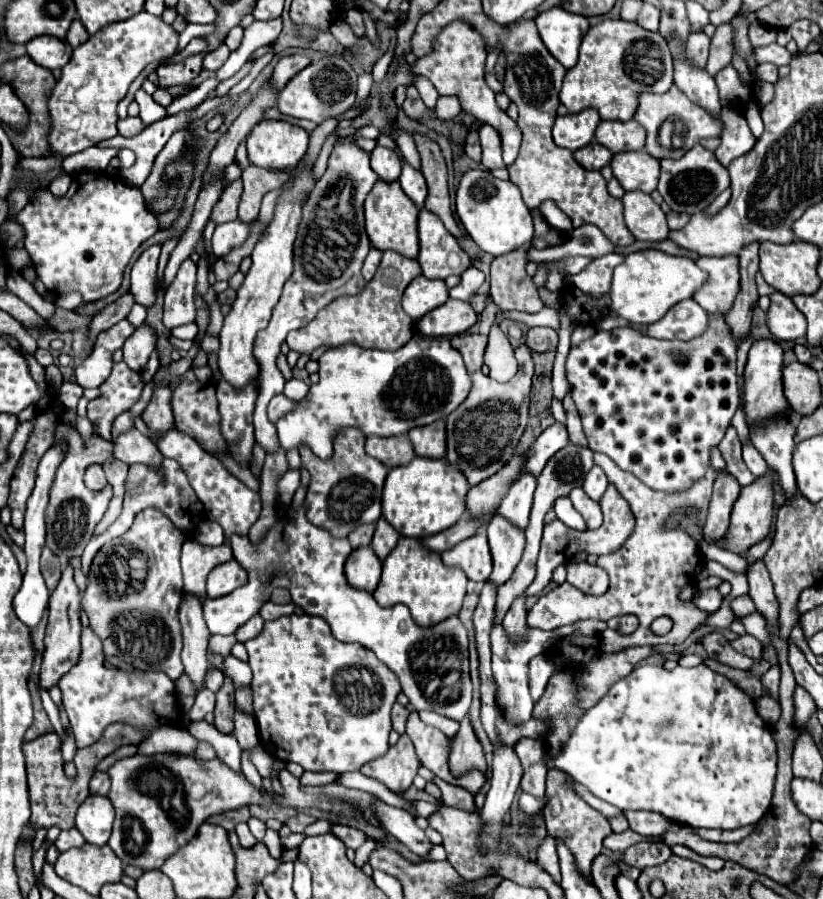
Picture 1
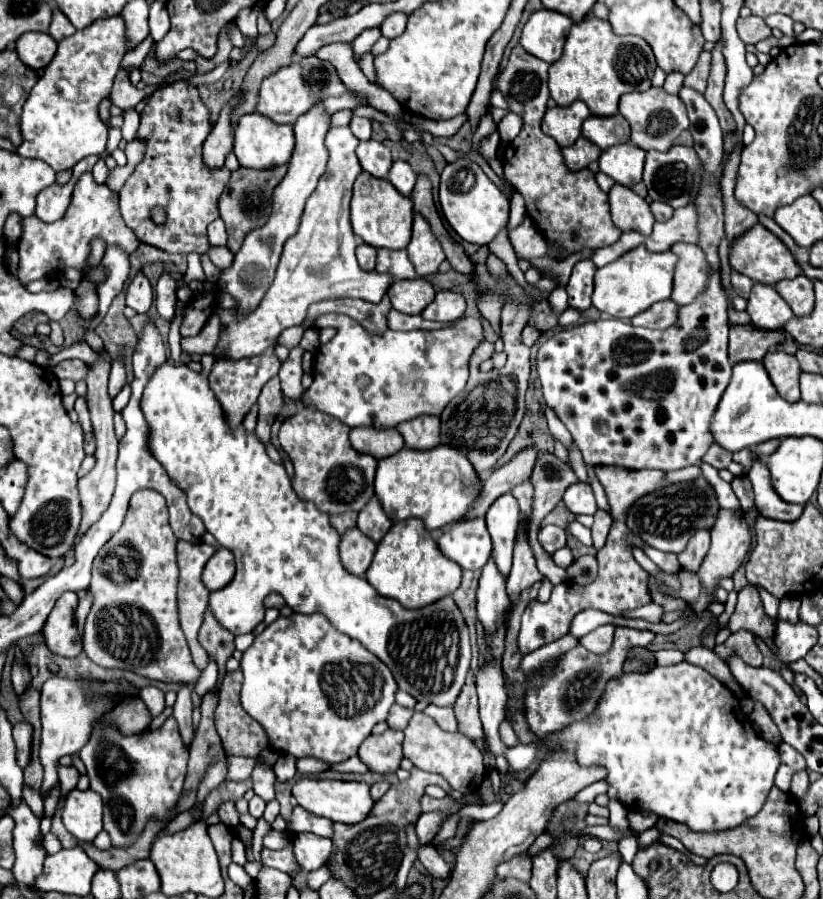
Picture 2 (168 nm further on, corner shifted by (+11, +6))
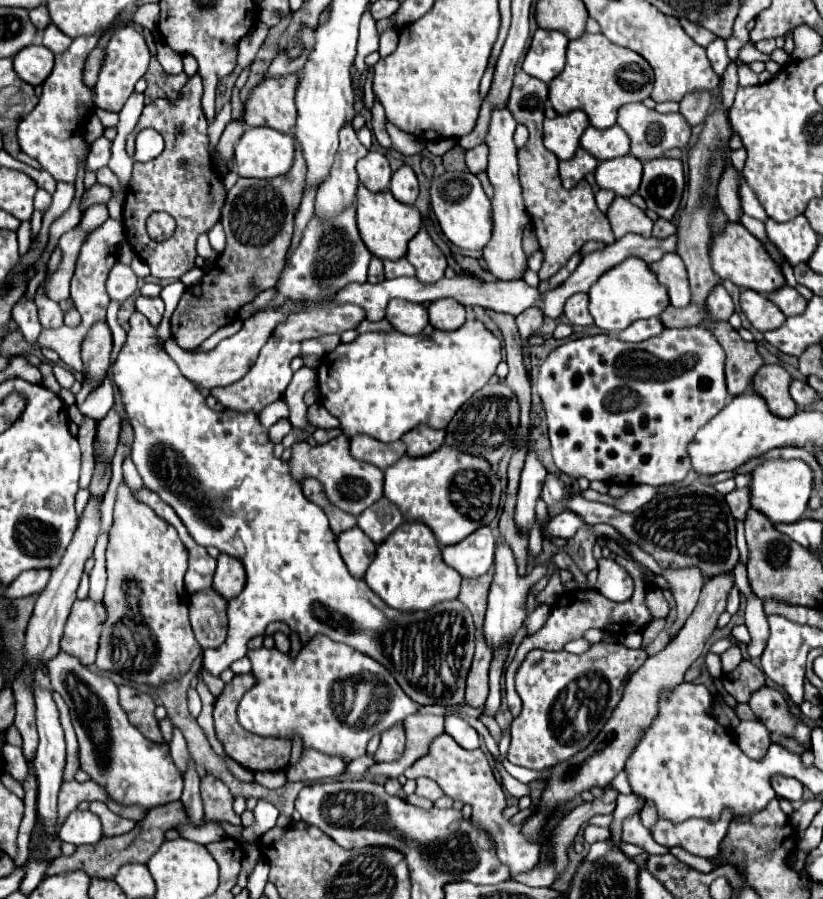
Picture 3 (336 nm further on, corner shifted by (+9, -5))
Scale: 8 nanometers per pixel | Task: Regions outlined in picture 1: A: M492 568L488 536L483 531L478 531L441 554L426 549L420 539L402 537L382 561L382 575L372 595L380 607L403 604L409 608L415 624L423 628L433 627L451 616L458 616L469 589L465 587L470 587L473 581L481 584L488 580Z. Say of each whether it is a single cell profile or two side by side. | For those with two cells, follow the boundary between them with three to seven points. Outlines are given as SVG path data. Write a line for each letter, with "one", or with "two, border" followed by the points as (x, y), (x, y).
A: two, border (440, 554), (441, 561), (446, 566), (458, 568), (470, 583)

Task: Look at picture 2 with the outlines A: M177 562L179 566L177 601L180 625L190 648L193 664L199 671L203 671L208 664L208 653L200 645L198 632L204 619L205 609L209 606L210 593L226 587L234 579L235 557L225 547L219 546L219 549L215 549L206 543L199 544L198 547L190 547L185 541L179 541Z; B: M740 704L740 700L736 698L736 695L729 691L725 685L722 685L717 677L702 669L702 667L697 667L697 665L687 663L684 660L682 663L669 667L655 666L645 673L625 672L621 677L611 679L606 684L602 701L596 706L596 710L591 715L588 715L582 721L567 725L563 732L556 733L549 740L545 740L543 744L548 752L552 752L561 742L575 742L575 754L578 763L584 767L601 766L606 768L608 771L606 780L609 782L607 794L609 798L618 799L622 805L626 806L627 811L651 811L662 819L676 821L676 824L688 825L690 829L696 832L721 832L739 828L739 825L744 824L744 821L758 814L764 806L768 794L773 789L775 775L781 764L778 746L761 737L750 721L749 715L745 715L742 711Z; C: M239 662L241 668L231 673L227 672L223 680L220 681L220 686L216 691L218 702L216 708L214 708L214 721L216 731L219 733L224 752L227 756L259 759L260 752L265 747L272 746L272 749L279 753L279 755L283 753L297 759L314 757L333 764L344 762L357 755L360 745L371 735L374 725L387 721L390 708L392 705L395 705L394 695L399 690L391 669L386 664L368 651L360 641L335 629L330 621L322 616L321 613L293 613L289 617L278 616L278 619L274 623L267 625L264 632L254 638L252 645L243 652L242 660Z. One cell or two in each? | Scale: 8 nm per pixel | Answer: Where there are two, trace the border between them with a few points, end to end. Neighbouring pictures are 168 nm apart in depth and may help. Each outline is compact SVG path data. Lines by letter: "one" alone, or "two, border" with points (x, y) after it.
A: two, border (217, 549), (206, 561), (201, 572), (203, 584), (211, 591)
B: one
C: two, border (241, 668), (240, 706), (264, 730), (269, 745)

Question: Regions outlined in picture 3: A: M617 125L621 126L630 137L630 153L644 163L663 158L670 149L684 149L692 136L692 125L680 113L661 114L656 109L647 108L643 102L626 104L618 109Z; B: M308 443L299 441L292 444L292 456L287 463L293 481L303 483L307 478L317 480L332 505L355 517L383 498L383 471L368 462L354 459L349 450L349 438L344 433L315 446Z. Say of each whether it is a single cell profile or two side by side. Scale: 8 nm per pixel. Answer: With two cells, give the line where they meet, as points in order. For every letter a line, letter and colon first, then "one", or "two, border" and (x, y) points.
A: one
B: one

